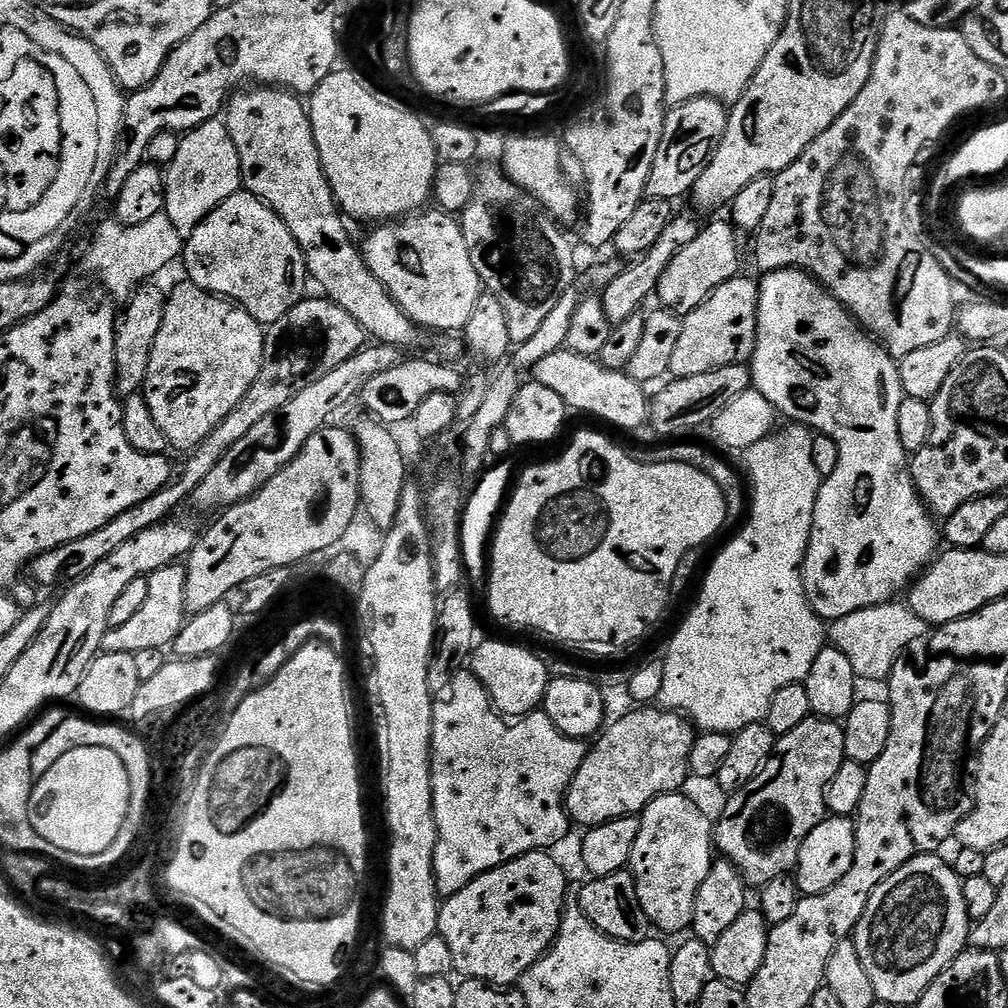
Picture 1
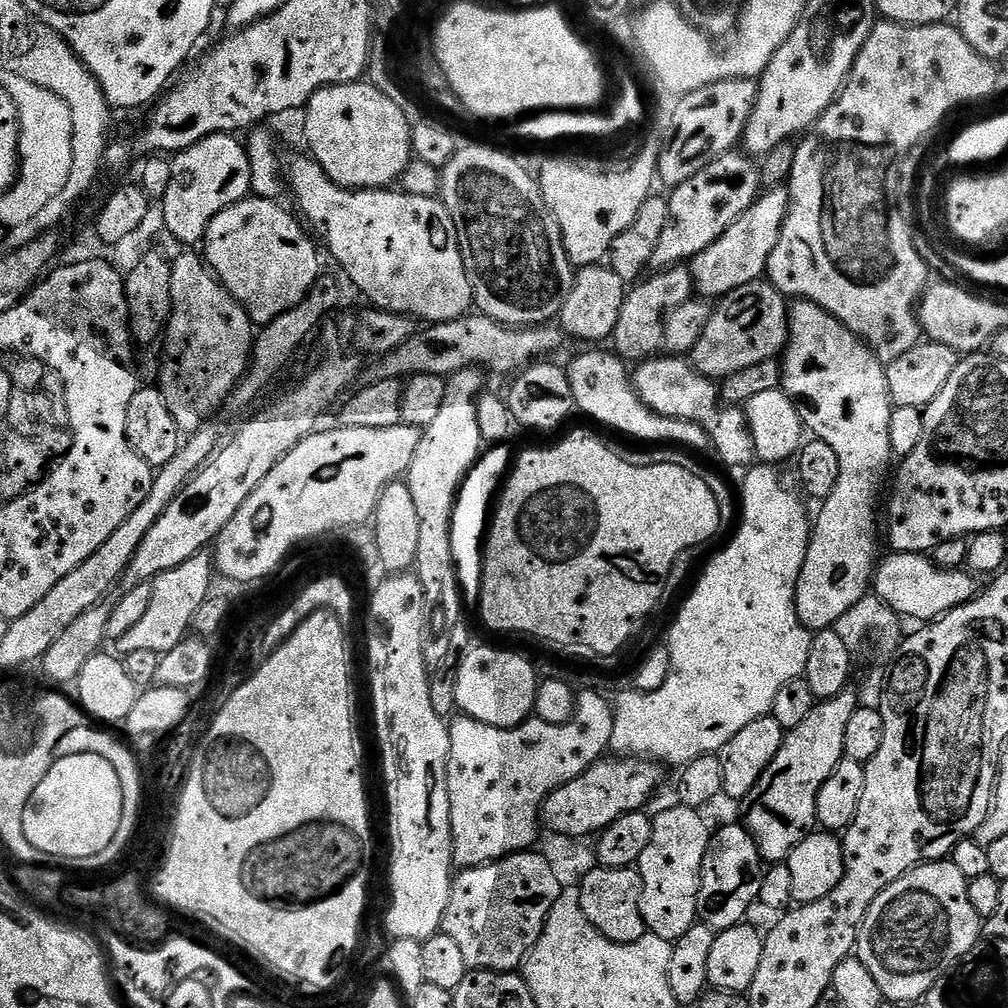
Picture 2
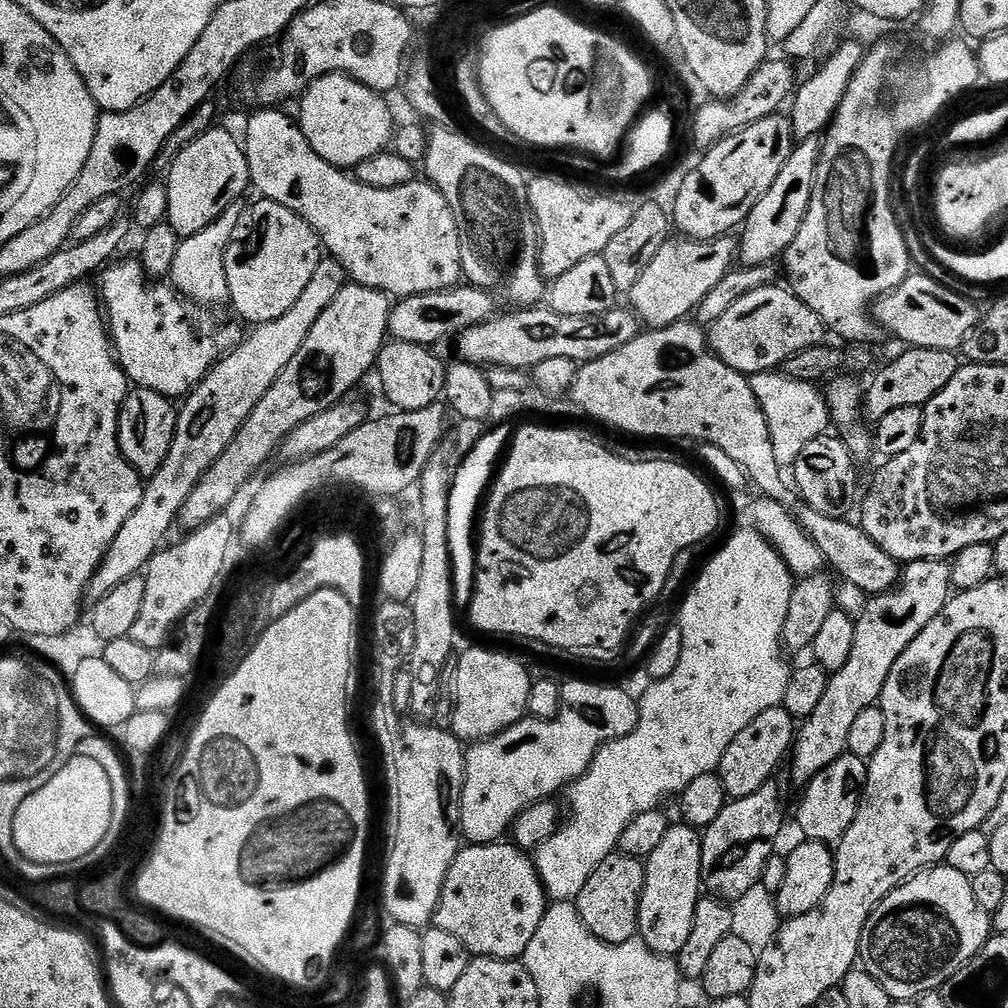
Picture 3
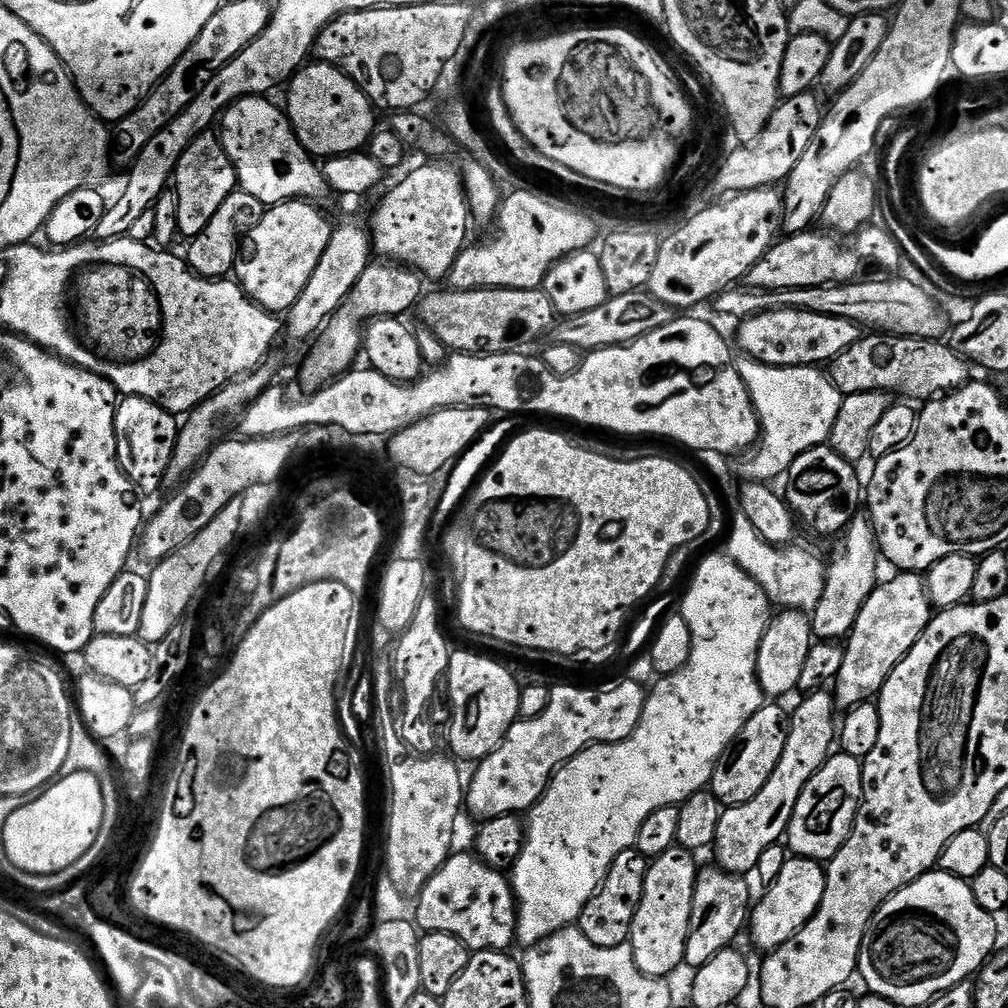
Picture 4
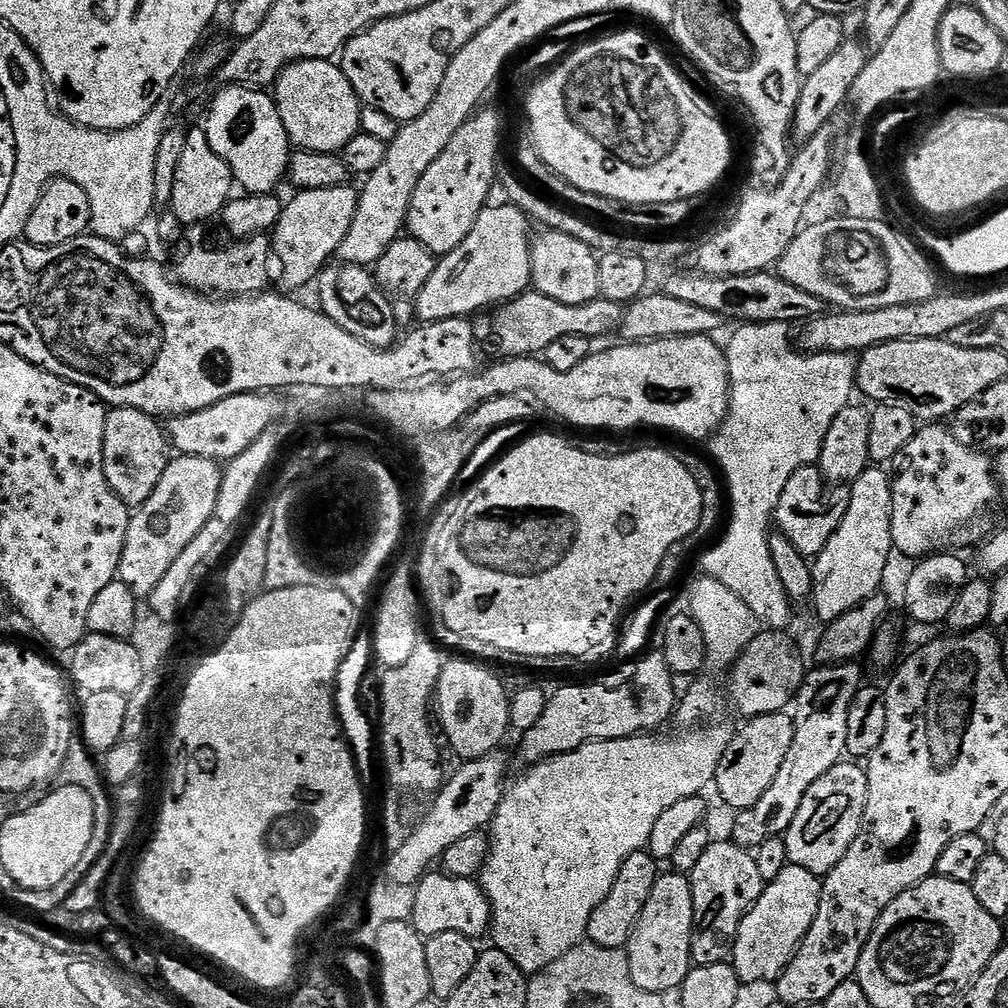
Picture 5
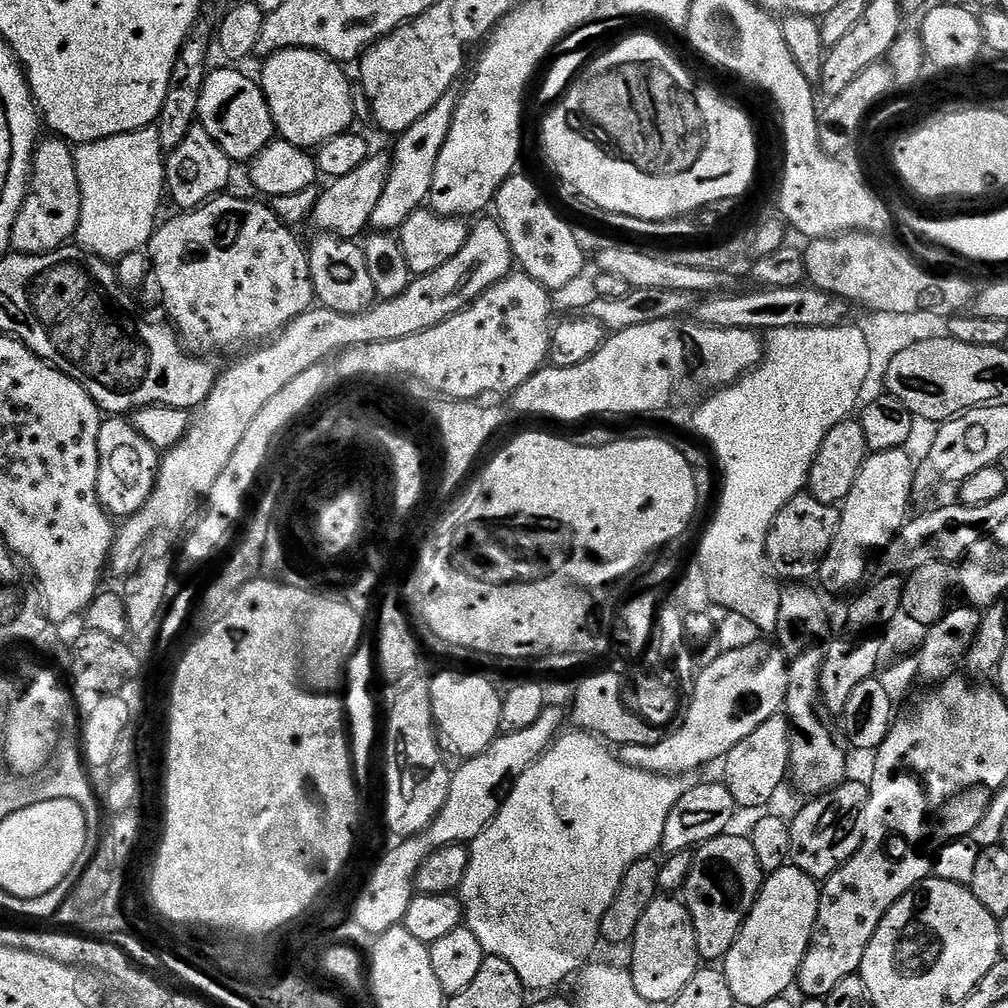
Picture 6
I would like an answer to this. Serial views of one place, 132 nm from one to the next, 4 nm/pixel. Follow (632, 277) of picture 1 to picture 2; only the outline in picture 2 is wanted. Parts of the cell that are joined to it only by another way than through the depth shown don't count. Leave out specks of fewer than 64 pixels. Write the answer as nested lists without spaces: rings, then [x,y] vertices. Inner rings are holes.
[[[740,150],[719,156],[714,162],[710,162],[710,166],[706,166],[706,170],[694,174],[690,182],[671,189],[668,196],[670,218],[666,222],[666,231],[654,250],[651,271],[661,273],[691,261],[693,256],[715,242],[749,206],[755,204],[756,197],[761,192],[761,169],[753,157]]]

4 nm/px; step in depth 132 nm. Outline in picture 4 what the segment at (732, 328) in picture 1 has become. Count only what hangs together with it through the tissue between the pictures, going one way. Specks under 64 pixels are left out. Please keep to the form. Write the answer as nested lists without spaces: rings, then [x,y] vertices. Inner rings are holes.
[[[779,308],[773,312],[763,312],[743,321],[740,328],[740,348],[745,357],[772,364],[776,368],[803,368],[824,366],[842,350],[850,350],[854,342],[862,339],[859,324],[846,318],[830,318],[813,312],[803,312],[797,308]]]

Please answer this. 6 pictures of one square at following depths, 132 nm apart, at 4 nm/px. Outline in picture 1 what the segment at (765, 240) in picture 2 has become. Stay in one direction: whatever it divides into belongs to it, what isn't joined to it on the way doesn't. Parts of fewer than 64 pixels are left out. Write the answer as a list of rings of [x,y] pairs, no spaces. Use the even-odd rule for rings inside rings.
[[[727,219],[724,220],[714,221],[709,228],[708,225],[703,227],[690,246],[682,246],[682,250],[674,254],[654,293],[659,307],[668,308],[681,318],[689,316],[710,298],[710,294],[714,294],[714,290],[718,290],[718,286],[722,286],[722,282],[730,282],[741,275],[740,244],[736,241],[738,232]]]

